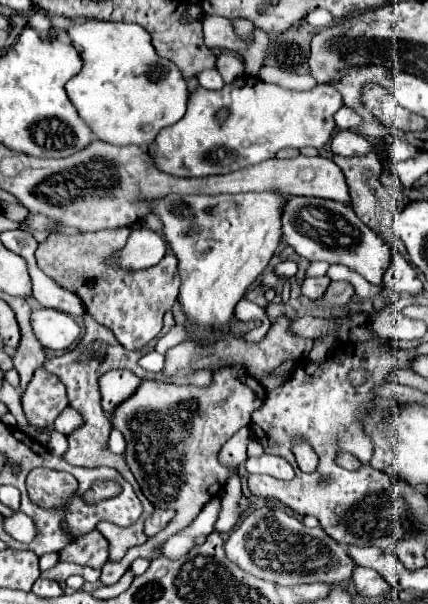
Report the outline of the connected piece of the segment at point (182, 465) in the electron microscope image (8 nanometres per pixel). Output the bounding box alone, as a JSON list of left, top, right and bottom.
[100,366,266,586]

